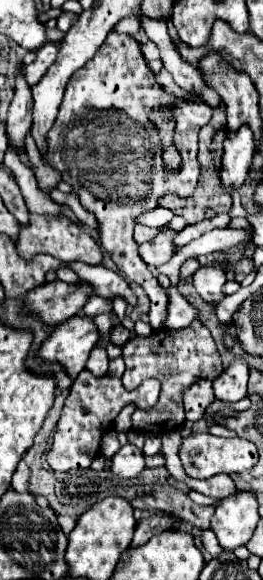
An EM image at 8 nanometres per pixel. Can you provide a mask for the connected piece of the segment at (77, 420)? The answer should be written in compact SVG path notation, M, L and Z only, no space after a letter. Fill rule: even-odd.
M84 369L72 383L70 395L64 403L56 433L54 433L54 441L52 441L52 449L48 451L48 463L54 471L70 471L70 469L86 469L90 467L92 459L98 455L100 449L100 439L106 431L112 429L112 421L118 417L118 413L122 411L124 405L128 403L136 403L136 407L146 409L152 407L158 399L160 393L160 383L156 379L144 381L142 383L142 391L126 391L122 387L120 379L110 379L108 375L104 377L94 377L88 369Z

